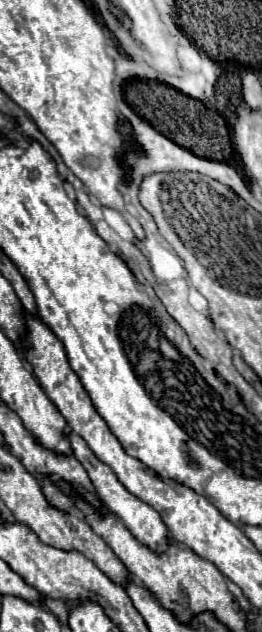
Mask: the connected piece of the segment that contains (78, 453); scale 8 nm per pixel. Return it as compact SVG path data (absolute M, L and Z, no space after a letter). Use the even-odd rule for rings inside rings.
M71 433L71 451L73 451L73 457L87 469L87 473L89 473L89 477L91 477L91 483L95 485L95 491L99 493L99 499L109 507L109 511L115 513L115 515L131 529L131 533L135 533L135 537L137 537L143 545L147 545L147 547L151 547L151 549L157 549L157 551L165 551L169 537L167 537L167 527L165 527L165 523L161 521L159 513L157 513L153 507L149 507L147 503L143 503L141 499L137 499L135 495L131 495L131 493L119 483L119 479L115 477L115 473L111 471L111 467L107 467L105 463L101 463L101 461L95 457L95 453L89 449L89 445L85 443L85 439L79 437L77 433Z

